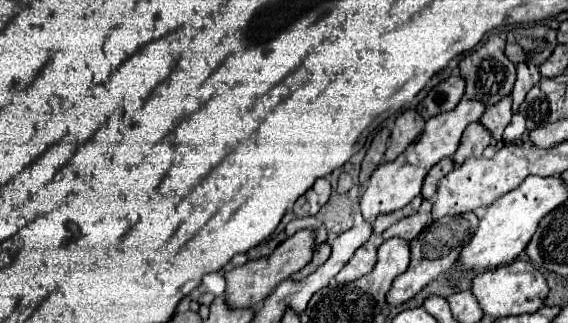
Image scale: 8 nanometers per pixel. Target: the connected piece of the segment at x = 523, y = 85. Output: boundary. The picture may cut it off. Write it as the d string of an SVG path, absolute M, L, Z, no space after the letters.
M522 62L522 64L518 64L516 68L518 68L518 80L516 80L514 90L512 90L512 100L514 100L512 110L514 110L514 112L516 112L518 106L524 102L528 90L530 90L536 82L540 82L540 78L542 78L540 72L538 72L538 68L532 66L532 62Z

